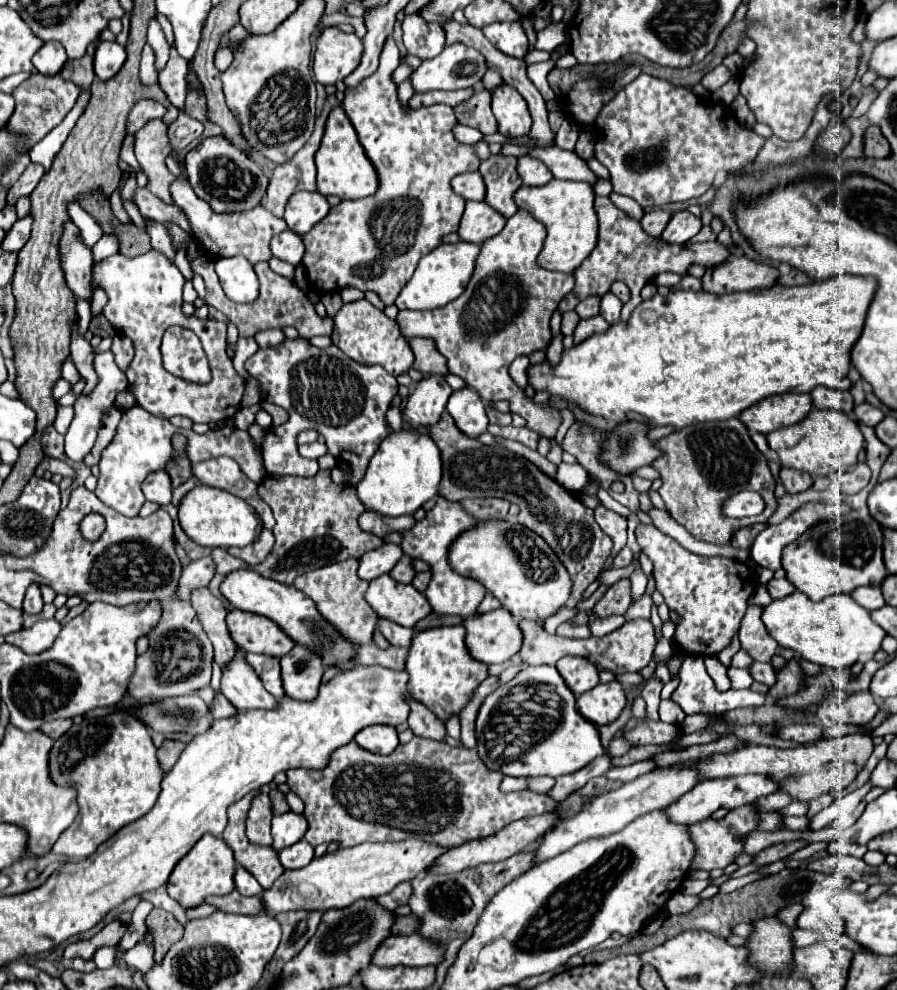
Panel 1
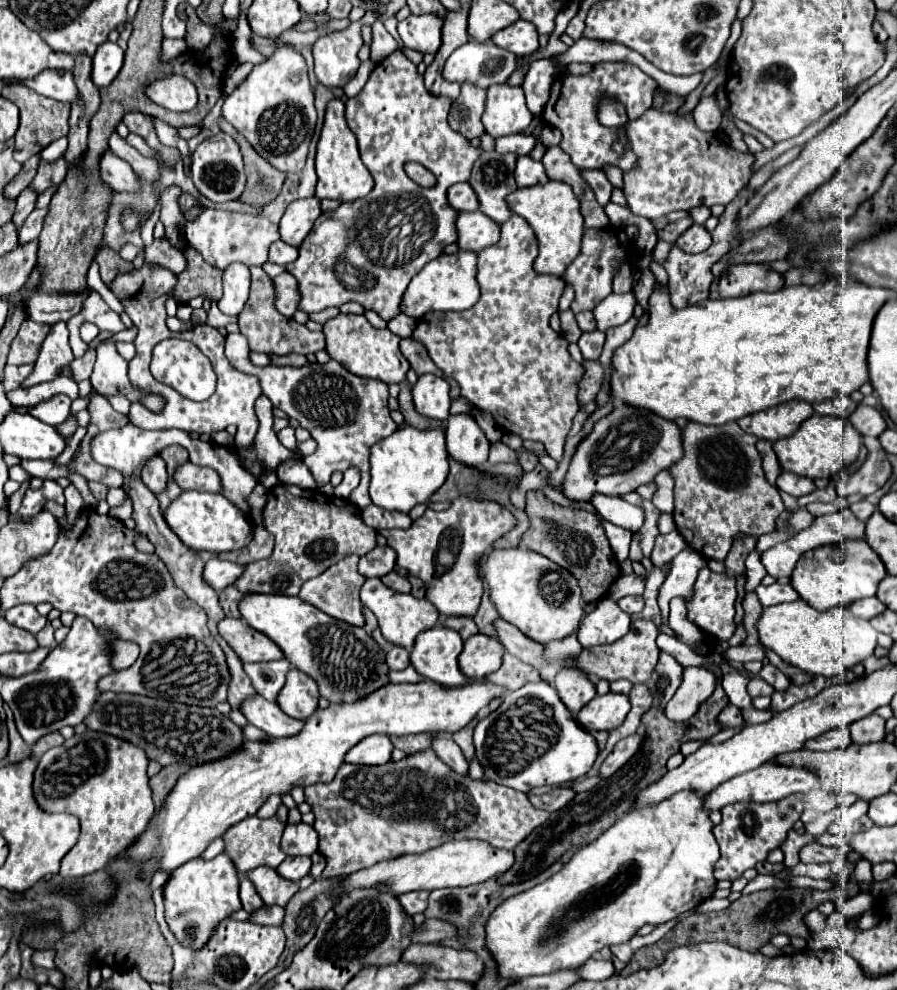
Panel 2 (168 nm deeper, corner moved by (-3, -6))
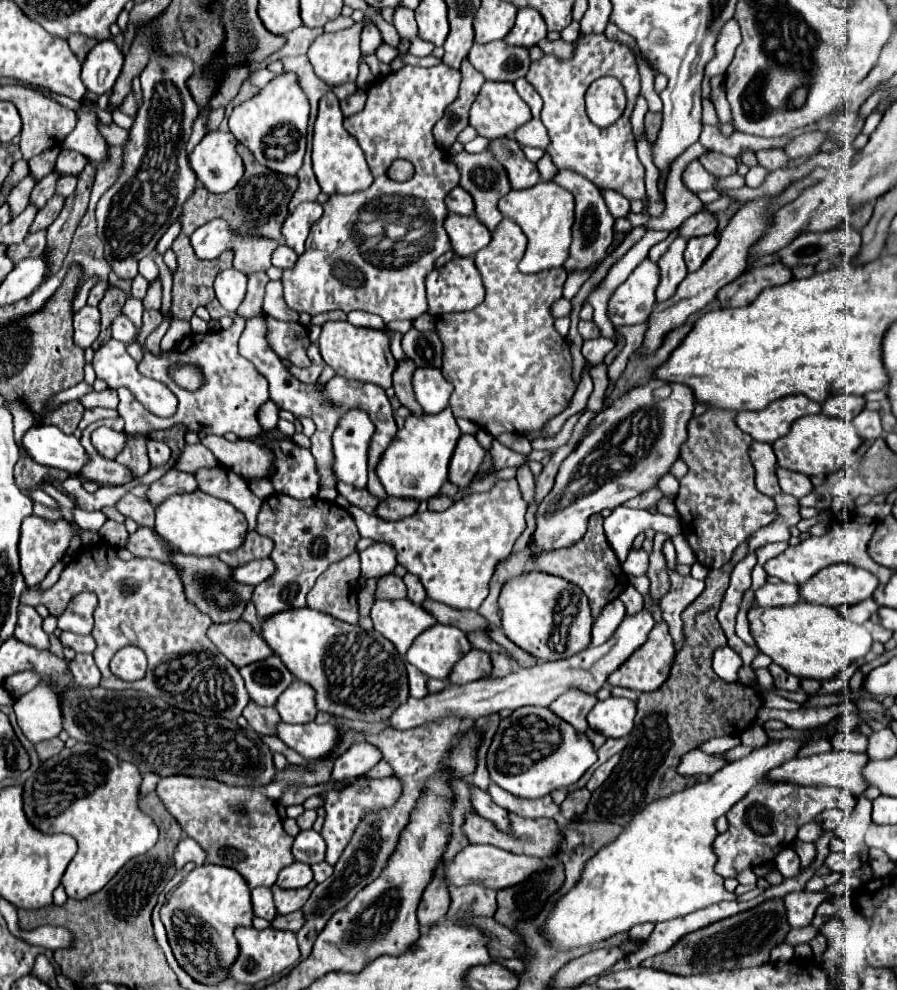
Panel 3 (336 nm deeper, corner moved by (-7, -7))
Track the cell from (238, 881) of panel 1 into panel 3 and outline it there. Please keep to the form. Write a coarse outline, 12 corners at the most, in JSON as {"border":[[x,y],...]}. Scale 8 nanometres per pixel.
{"border":[[253,888],[253,914],[271,920],[277,914],[269,888]]}

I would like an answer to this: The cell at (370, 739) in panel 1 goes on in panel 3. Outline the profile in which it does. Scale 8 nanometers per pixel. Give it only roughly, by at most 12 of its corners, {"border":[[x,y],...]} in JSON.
{"border":[[361,740],[335,760],[333,778],[363,776],[381,750]]}

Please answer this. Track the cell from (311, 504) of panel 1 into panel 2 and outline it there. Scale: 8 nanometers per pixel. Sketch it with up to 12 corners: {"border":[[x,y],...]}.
{"border":[[275,485],[263,525],[269,559],[249,563],[243,595],[299,593],[377,533],[351,501]]}

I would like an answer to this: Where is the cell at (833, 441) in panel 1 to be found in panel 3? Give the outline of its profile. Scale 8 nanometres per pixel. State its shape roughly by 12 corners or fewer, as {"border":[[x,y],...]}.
{"border":[[825,414],[795,420],[773,444],[781,468],[839,470],[863,440]]}

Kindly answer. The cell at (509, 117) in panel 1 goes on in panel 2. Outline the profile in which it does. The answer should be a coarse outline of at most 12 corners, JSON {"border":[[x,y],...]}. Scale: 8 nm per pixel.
{"border":[[521,87],[487,89],[483,127],[491,137],[519,133],[533,115]]}

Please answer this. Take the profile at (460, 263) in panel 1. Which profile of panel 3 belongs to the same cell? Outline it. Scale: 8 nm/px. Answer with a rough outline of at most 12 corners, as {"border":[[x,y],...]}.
{"border":[[473,258],[429,272],[431,316],[473,310],[485,298]]}

